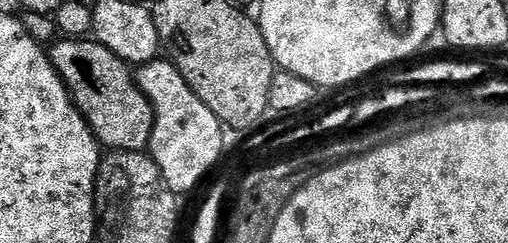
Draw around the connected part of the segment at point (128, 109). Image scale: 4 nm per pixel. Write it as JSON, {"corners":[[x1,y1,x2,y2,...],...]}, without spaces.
{"corners":[[64,37,50,51,50,64,64,83,72,106,88,124,101,148,112,153,140,153,148,146,152,131,152,107,134,82,129,64,102,44,80,37]]}

